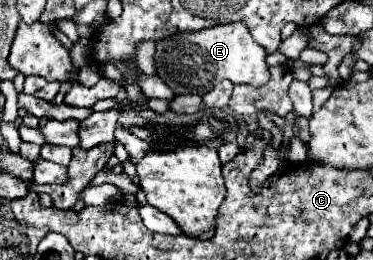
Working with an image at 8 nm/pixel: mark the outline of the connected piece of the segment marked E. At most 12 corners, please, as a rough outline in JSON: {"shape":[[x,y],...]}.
{"shape":[[242,22],[156,42],[158,76],[204,96],[262,86],[266,50]]}

